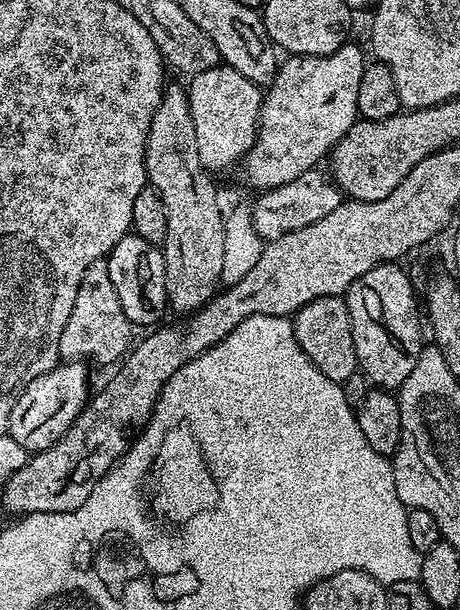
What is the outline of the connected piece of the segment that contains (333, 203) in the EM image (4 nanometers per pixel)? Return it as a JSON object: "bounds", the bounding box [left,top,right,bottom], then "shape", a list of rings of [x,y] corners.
{"bounds":[252,170,344,242],"shape":[[[322,170],[305,172],[292,182],[284,182],[284,186],[272,188],[261,193],[258,201],[252,204],[252,222],[256,234],[263,242],[280,238],[284,234],[292,234],[292,230],[304,230],[304,226],[312,226],[312,222],[320,222],[324,214],[332,214],[336,206],[340,206],[344,193],[329,175]]]}

